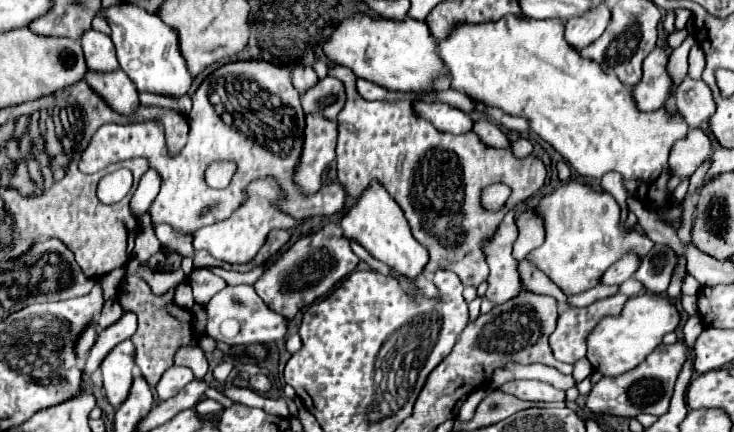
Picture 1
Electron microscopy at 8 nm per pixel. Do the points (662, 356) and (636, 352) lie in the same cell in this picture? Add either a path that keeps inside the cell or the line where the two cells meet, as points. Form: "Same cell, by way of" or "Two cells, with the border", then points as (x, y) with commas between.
Two cells, with the border (604, 377), (621, 376), (633, 370), (654, 352), (660, 344), (663, 344)

